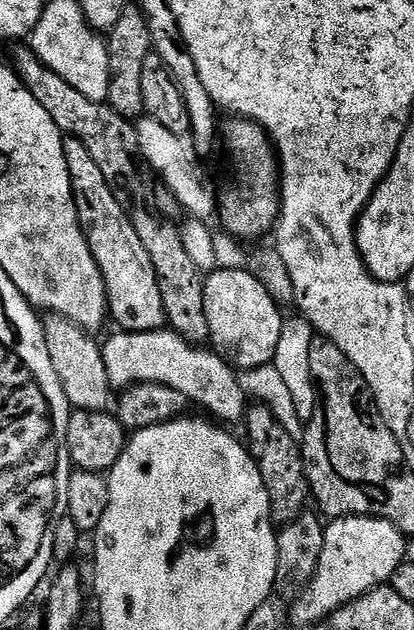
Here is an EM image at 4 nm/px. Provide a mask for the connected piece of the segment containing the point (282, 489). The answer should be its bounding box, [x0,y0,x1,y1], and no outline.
[242,403,310,527]

